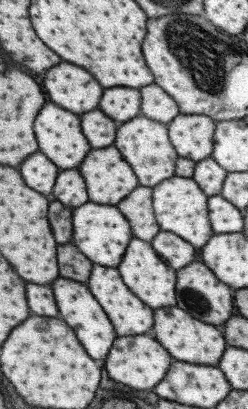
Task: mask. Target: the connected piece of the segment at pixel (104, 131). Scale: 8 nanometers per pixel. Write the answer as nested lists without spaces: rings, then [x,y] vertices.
[[[91,110],[81,116],[81,132],[87,138],[91,148],[109,146],[115,138],[115,122],[109,120],[103,112]]]

